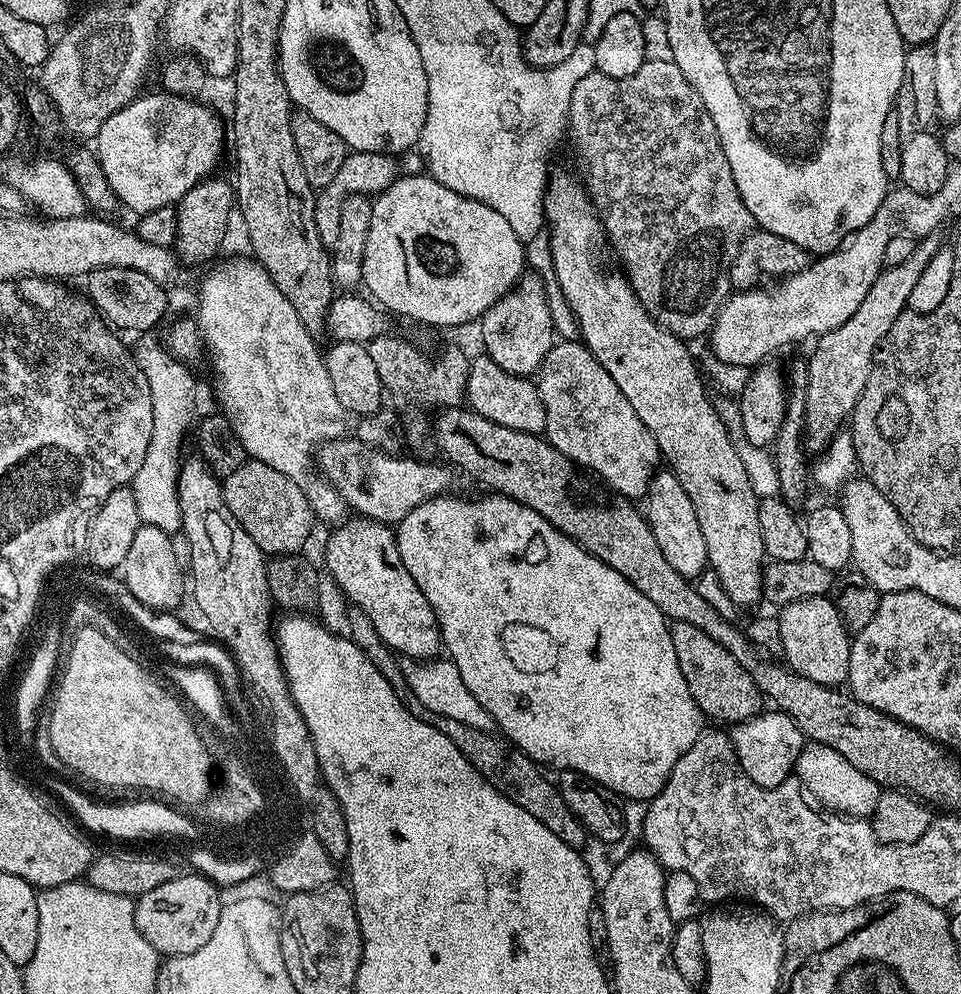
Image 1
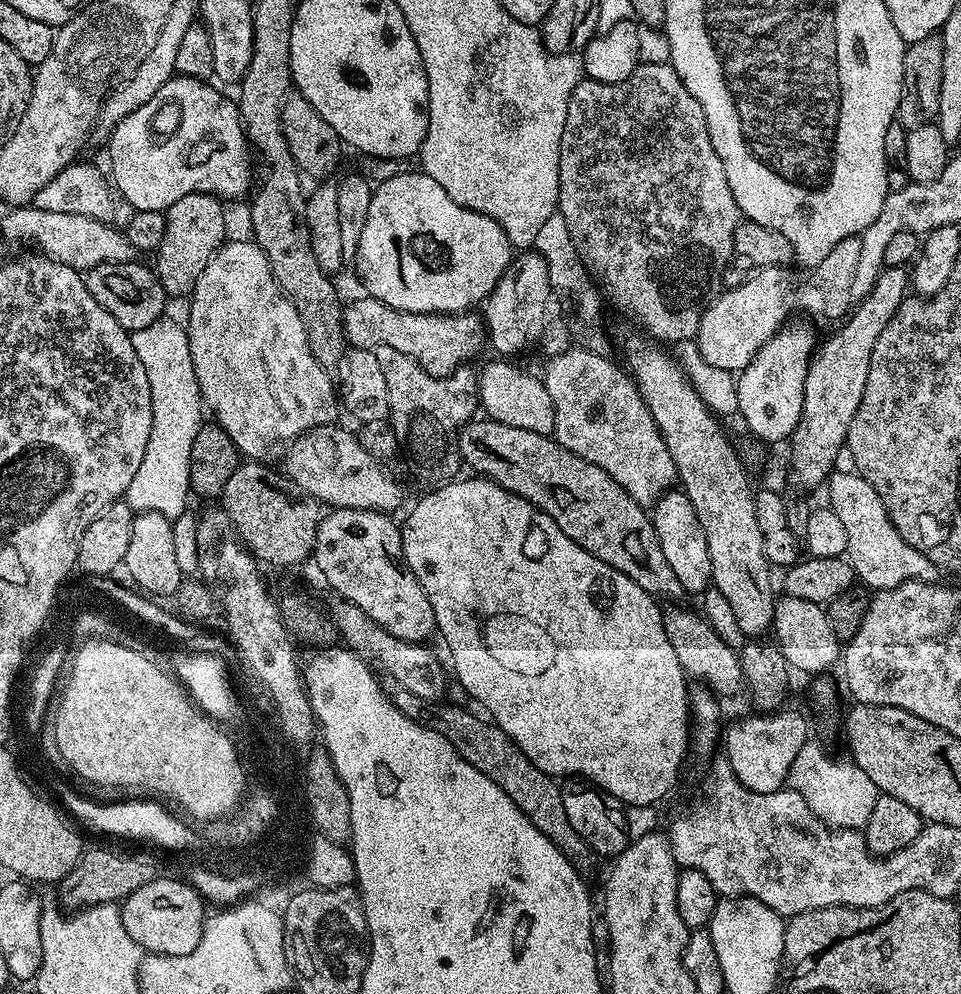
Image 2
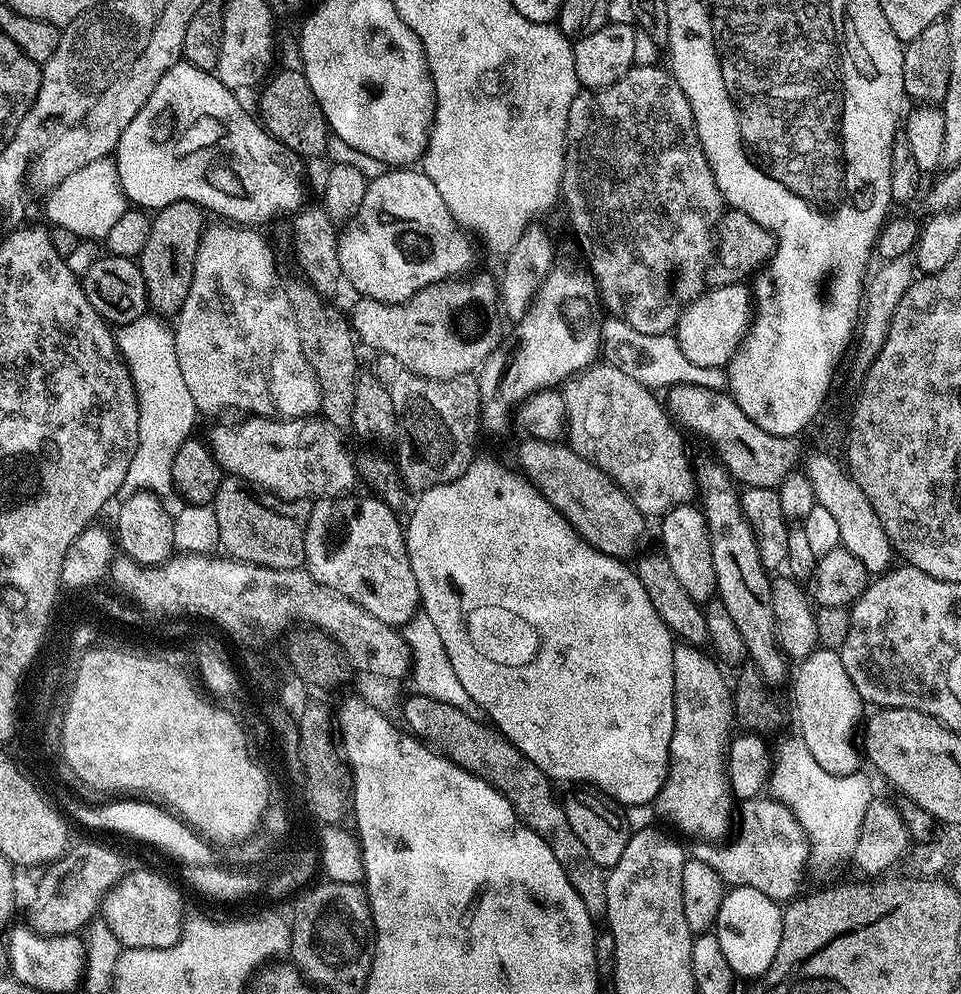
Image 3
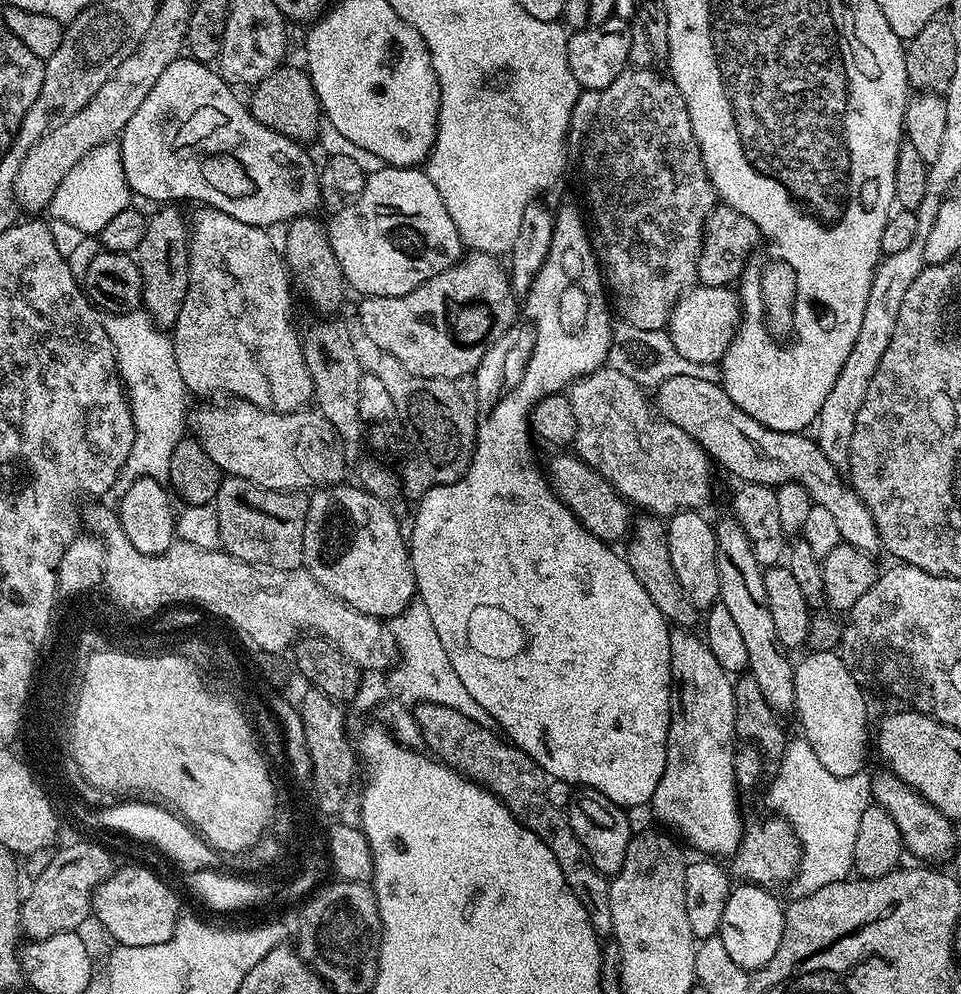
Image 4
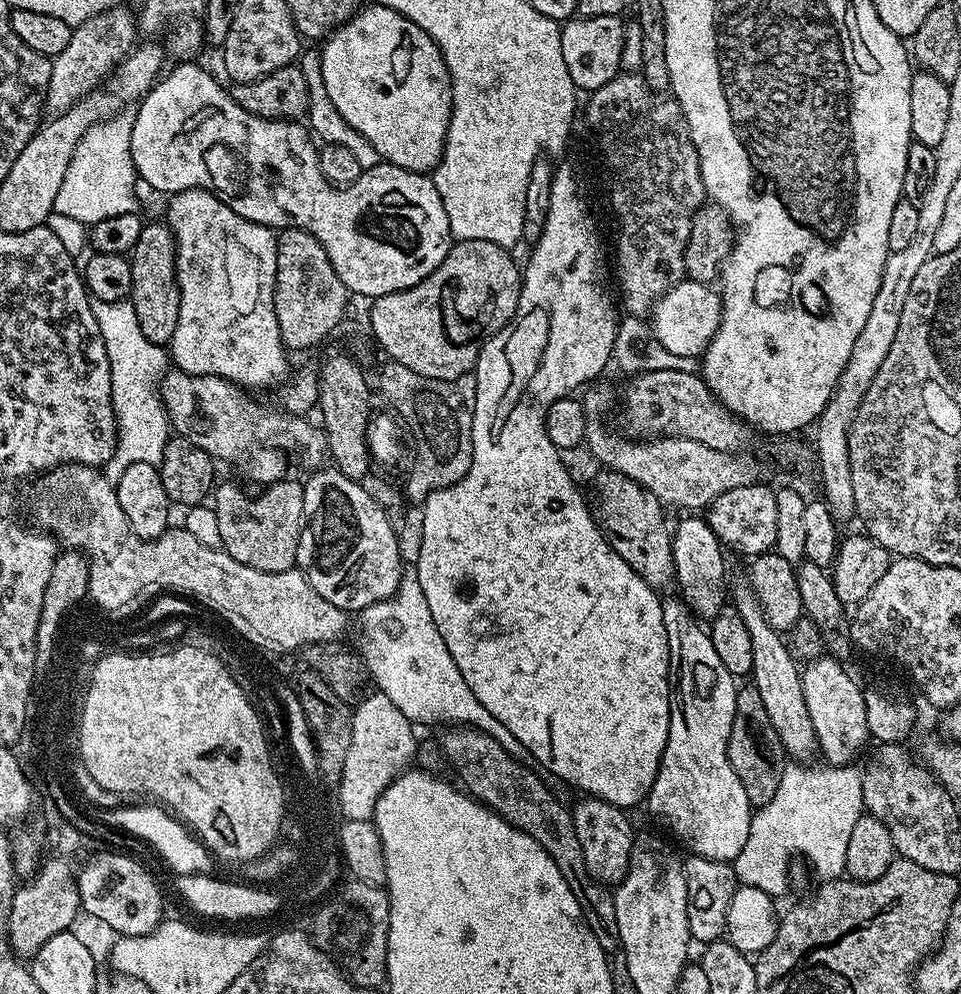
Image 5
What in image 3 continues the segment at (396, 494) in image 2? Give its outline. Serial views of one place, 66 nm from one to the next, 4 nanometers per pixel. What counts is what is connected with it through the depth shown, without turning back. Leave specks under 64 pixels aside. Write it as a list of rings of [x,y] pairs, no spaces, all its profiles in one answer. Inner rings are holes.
[[[319,415],[297,420],[248,418],[238,428],[216,428],[210,447],[221,469],[229,476],[273,492],[284,502],[313,498],[340,498],[356,484],[358,464],[337,425]]]

